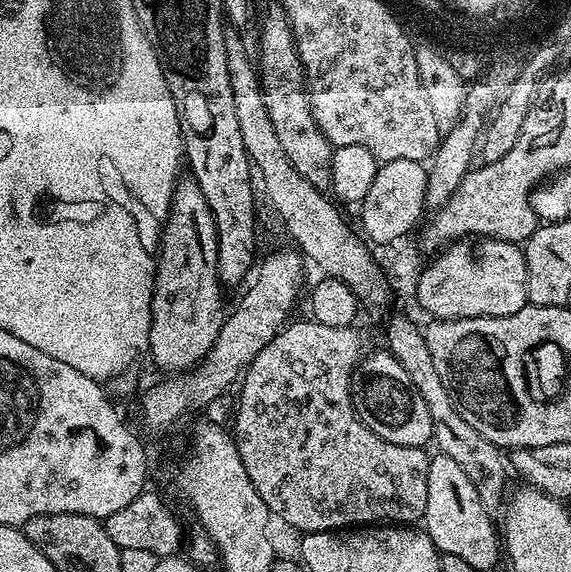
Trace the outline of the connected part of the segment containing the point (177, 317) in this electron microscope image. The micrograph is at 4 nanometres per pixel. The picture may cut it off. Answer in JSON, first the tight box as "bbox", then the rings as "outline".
{"bbox":[147,176,226,376],"outline":[[[184,176],[179,179],[172,193],[172,203],[168,209],[168,219],[164,221],[164,229],[160,231],[160,245],[158,253],[155,255],[156,260],[156,279],[152,285],[152,319],[150,320],[150,336],[148,337],[147,353],[152,354],[152,362],[160,370],[165,370],[165,375],[179,376],[185,372],[191,371],[208,355],[214,340],[218,340],[218,332],[222,328],[226,317],[226,306],[220,299],[222,287],[220,277],[218,276],[218,232],[214,228],[214,216],[210,212],[210,204],[206,204],[206,196],[202,196],[202,188],[198,188],[195,178]]]}

